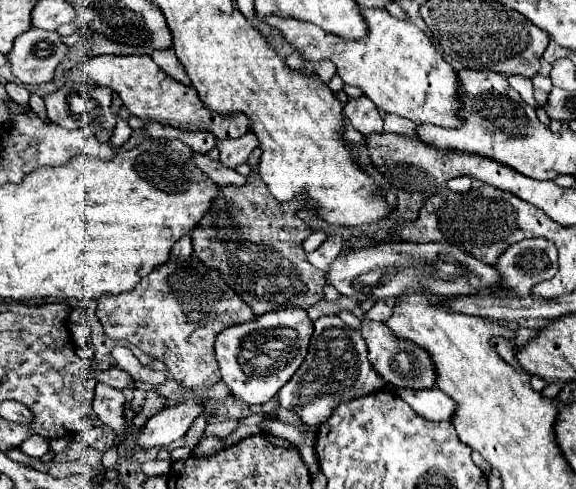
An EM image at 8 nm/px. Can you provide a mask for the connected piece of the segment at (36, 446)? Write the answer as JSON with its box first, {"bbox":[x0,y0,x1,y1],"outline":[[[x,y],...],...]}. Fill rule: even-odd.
{"bbox":[19,435,49,458],"outline":[[[32,435],[19,447],[20,450],[34,458],[41,458],[48,452],[49,441],[38,435]]]}

